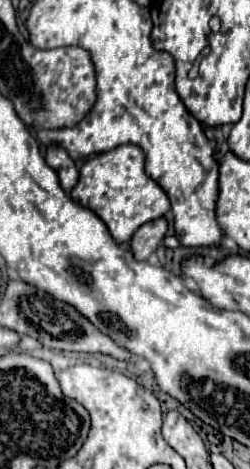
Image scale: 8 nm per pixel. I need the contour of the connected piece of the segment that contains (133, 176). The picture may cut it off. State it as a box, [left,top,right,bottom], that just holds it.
[70,144,170,242]

